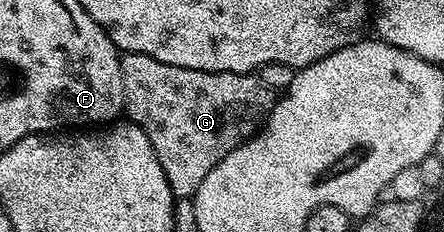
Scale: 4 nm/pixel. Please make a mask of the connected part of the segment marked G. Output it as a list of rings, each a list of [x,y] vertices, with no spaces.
[[[123,53],[119,62],[126,116],[131,116],[128,118],[149,135],[149,143],[153,143],[153,151],[157,151],[161,171],[165,171],[165,179],[169,179],[169,187],[176,198],[194,198],[205,175],[209,175],[209,171],[213,171],[229,151],[255,136],[271,113],[272,90],[265,88],[258,76],[250,73],[210,73],[189,67],[173,67],[140,53]]]

